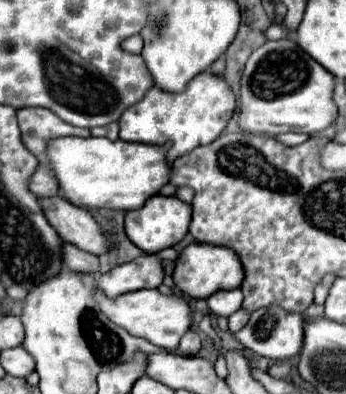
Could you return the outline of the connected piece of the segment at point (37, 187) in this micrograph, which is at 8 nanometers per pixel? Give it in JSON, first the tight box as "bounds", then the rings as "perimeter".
{"bounds":[30,162,60,198],"perimeter":[[[40,162],[40,166],[30,178],[30,192],[36,194],[38,198],[46,198],[46,196],[56,196],[58,190],[60,186],[56,182],[56,174],[52,174],[52,168],[46,162]]]}

